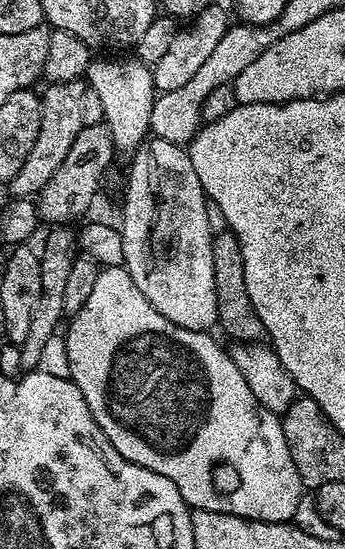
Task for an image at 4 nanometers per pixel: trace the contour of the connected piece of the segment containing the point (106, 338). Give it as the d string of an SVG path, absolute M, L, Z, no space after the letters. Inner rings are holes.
M124 266L102 267L95 278L95 286L91 286L91 295L79 311L72 313L69 324L69 333L65 336L65 356L69 359L68 375L75 386L82 391L83 398L89 406L89 412L97 419L98 426L103 434L111 442L115 450L123 458L151 470L155 474L163 474L163 478L171 478L179 490L179 494L185 499L190 509L211 510L212 512L230 512L244 520L258 520L264 524L283 524L294 519L297 507L301 504L301 488L303 481L297 464L293 461L293 451L289 448L287 438L283 434L281 416L267 410L263 406L249 386L247 378L243 378L239 366L235 366L232 355L225 352L212 340L209 332L196 332L195 330L183 330L183 326L175 326L175 322L167 322L147 298L133 284L131 274Z

